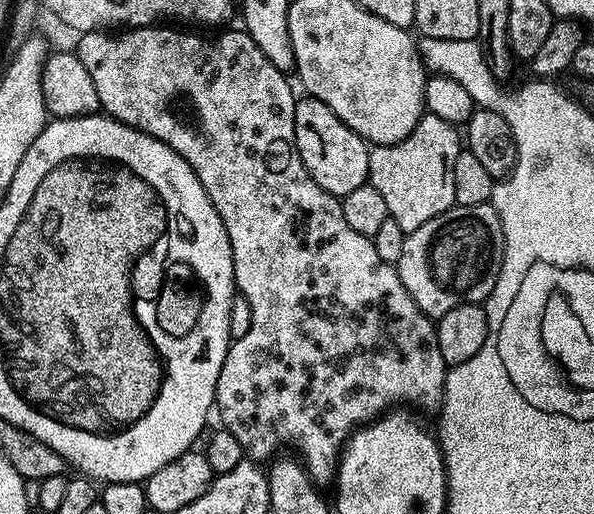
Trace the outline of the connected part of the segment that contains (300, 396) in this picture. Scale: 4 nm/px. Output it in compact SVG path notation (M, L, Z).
M154 24L127 27L122 31L87 31L80 37L83 38L79 41L77 52L81 63L85 63L85 71L89 71L93 85L97 87L97 99L102 112L116 121L130 125L140 133L157 138L173 151L177 151L177 155L184 157L189 167L193 167L201 187L205 187L217 215L221 215L221 223L231 240L235 288L238 296L244 297L249 303L249 311L253 311L253 323L249 323L249 331L245 331L245 335L234 338L227 347L225 363L217 379L215 405L217 413L219 409L220 419L223 420L220 421L222 428L229 430L237 439L237 443L241 443L244 454L256 462L263 463L266 457L274 458L282 445L296 445L300 453L298 456L316 486L330 486L339 467L343 446L356 429L398 406L395 405L398 401L412 401L423 409L434 410L443 400L443 385L447 381L449 367L441 355L432 318L425 316L417 307L417 303L413 303L409 291L405 291L405 283L401 283L398 268L392 262L383 261L381 255L377 255L374 240L365 235L357 235L357 231L353 231L353 227L345 223L342 200L325 192L311 178L305 163L301 163L301 155L295 146L297 93L291 90L291 85L287 82L288 74L273 67L273 63L265 59L261 47L253 43L249 34L245 37L231 34L218 39L202 39L166 32L158 24Z

